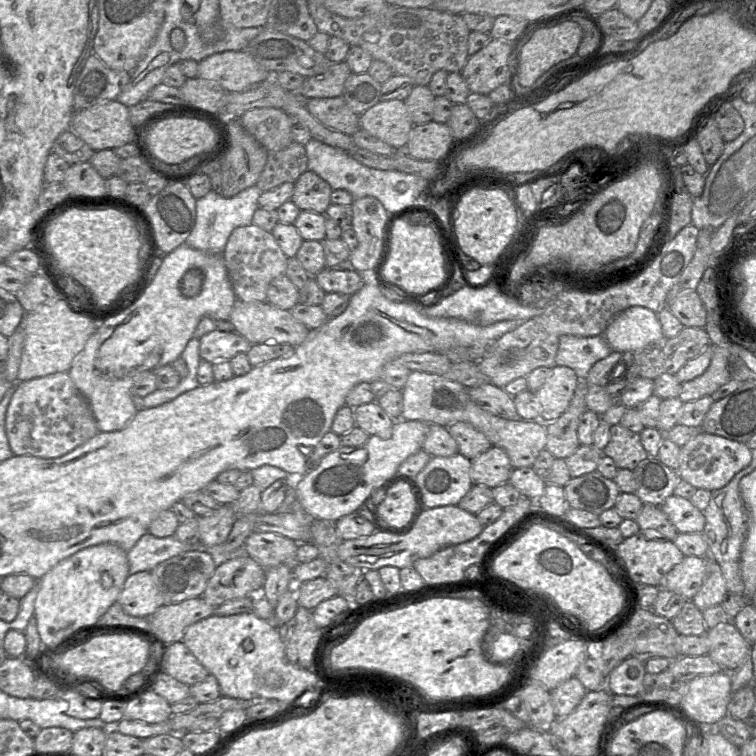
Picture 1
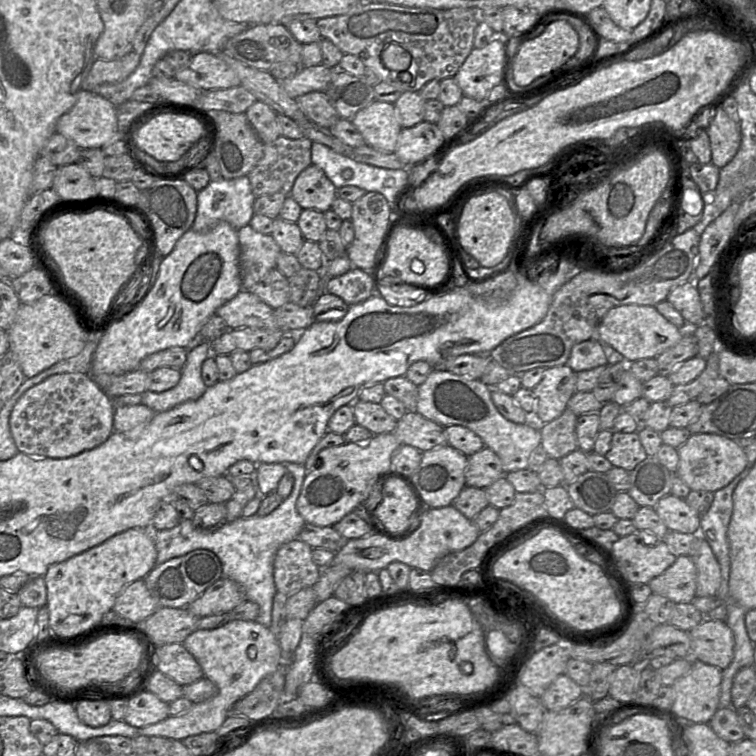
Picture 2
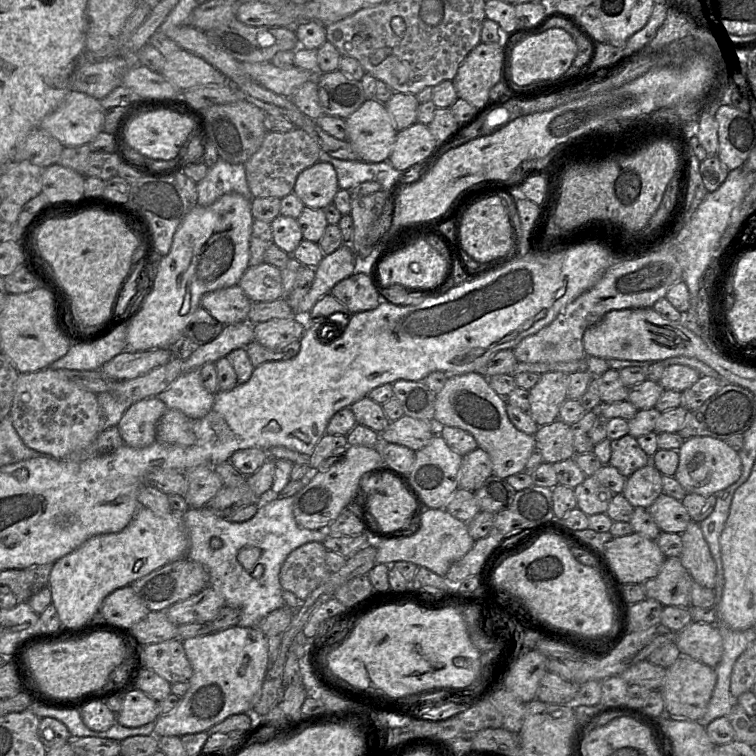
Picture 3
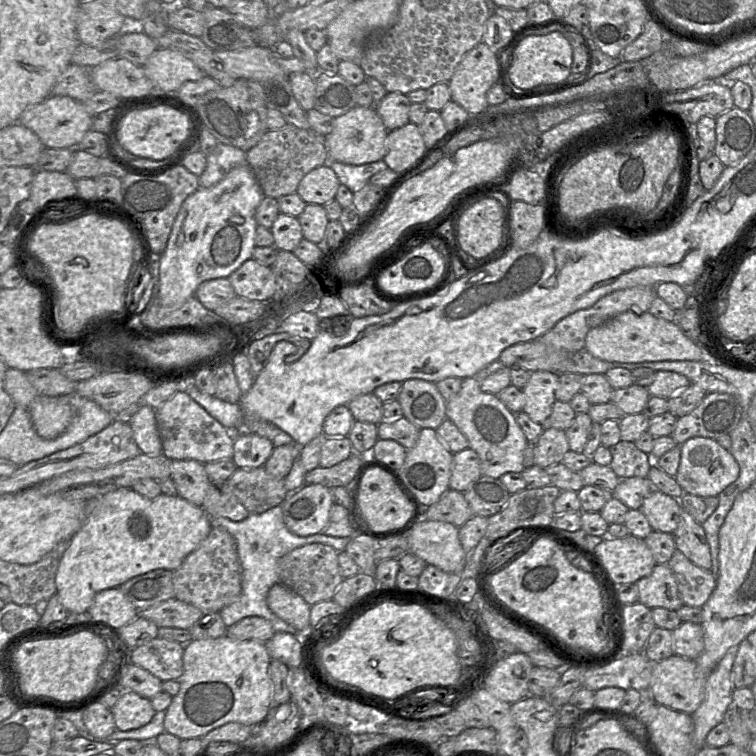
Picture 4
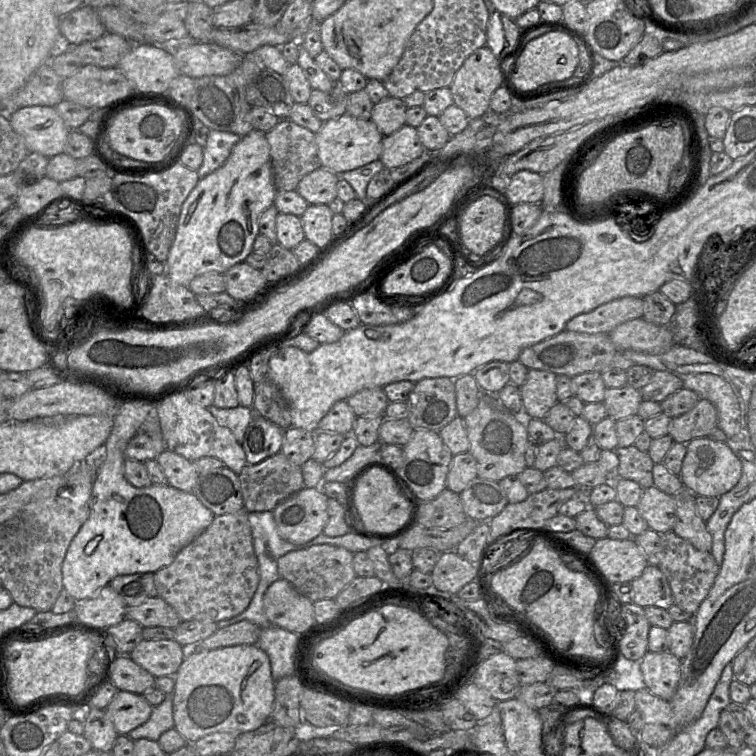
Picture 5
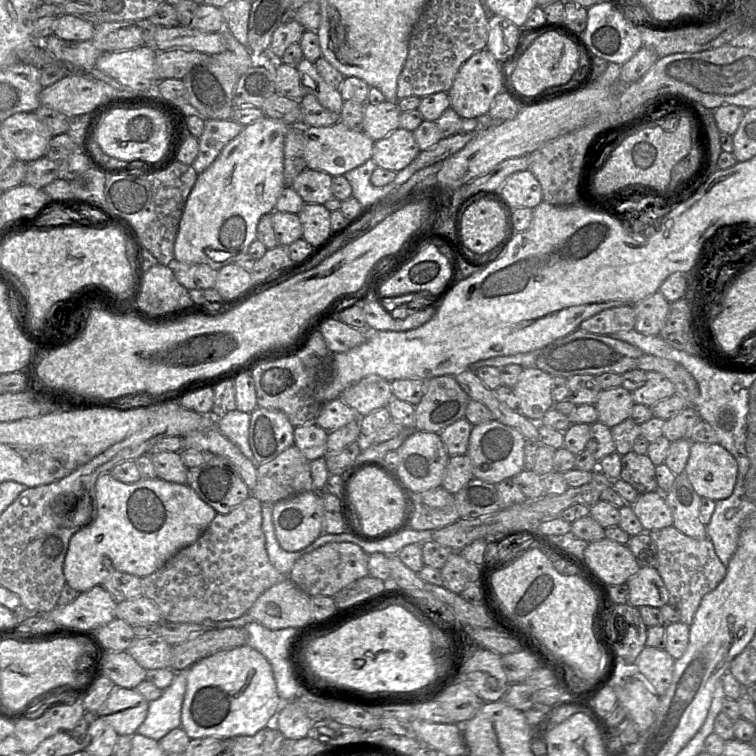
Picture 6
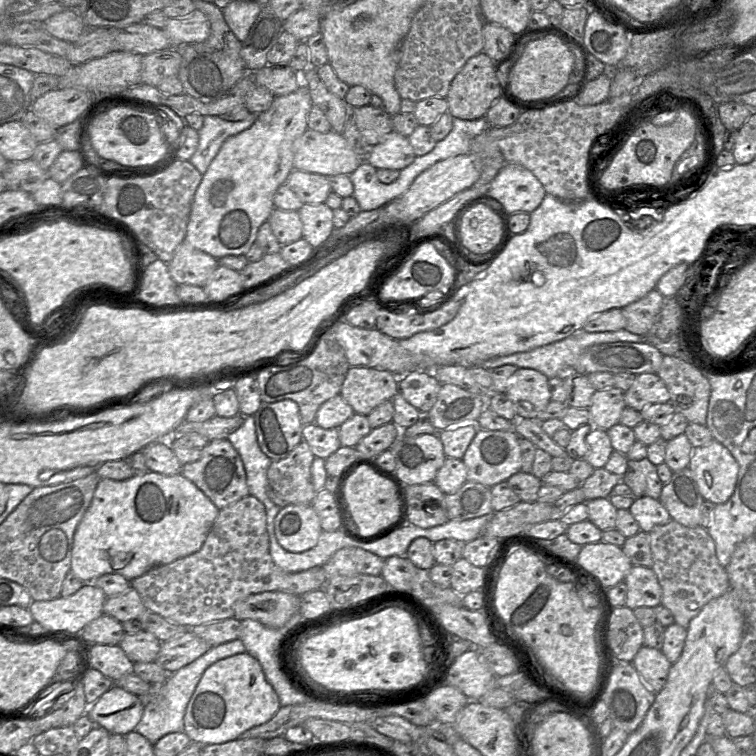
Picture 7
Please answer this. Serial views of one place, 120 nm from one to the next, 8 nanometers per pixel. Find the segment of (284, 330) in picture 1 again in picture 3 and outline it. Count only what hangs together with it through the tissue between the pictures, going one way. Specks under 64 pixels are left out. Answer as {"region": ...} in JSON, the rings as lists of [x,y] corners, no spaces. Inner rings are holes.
{"region":[[[238,286],[206,293],[201,306],[223,325],[248,321],[252,302]]]}

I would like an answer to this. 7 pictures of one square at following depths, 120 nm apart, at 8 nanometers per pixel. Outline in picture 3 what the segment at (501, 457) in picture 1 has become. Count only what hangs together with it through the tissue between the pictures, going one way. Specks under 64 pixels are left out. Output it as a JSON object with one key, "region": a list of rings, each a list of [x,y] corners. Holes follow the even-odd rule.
{"region":[[[476,448],[462,457],[459,488],[475,492],[492,475],[492,462],[488,453],[481,448]]]}

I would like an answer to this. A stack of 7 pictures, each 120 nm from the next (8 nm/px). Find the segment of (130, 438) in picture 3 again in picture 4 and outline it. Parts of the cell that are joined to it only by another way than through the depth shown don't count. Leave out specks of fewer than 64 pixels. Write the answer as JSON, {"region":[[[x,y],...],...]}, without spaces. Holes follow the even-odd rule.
{"region":[[[150,406],[139,407],[128,417],[134,440],[141,453],[148,456],[162,454],[162,444],[156,423],[156,411]]]}

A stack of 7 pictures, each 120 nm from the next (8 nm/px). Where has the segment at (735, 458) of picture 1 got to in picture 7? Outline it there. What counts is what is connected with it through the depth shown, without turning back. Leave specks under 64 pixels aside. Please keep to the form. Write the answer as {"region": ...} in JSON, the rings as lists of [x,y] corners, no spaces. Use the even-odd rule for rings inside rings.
{"region":[[[716,440],[693,447],[688,465],[703,499],[717,504],[725,503],[732,496],[739,472],[739,465],[731,452]]]}

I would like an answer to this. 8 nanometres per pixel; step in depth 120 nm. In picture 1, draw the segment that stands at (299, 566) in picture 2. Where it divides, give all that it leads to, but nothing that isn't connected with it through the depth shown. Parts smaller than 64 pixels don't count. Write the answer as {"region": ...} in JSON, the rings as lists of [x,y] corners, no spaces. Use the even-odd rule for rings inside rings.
{"region":[[[252,532],[244,542],[246,554],[264,569],[282,564],[294,568],[297,548],[296,541],[273,532]]]}

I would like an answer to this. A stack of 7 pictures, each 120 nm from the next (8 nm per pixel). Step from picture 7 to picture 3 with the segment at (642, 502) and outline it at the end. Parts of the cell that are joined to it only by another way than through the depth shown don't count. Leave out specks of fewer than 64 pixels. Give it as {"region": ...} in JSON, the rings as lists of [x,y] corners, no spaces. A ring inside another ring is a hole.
{"region":[[[663,493],[646,509],[661,532],[682,534],[691,522],[682,502]]]}

